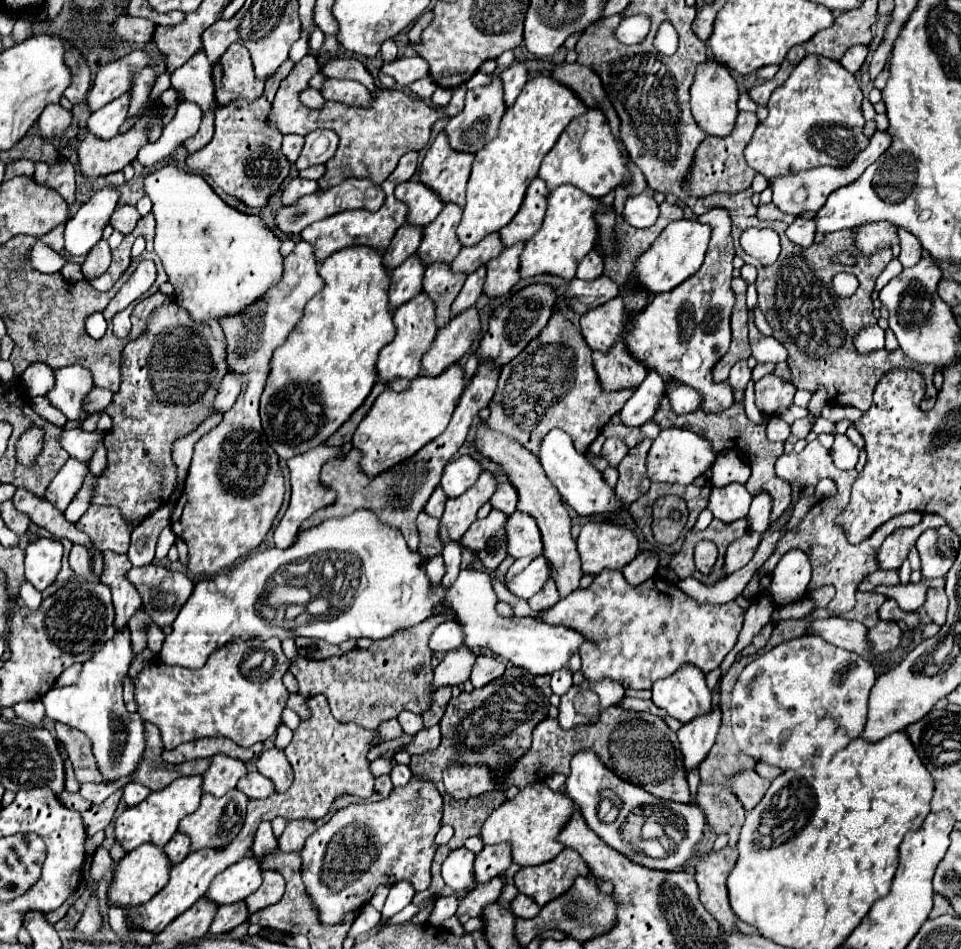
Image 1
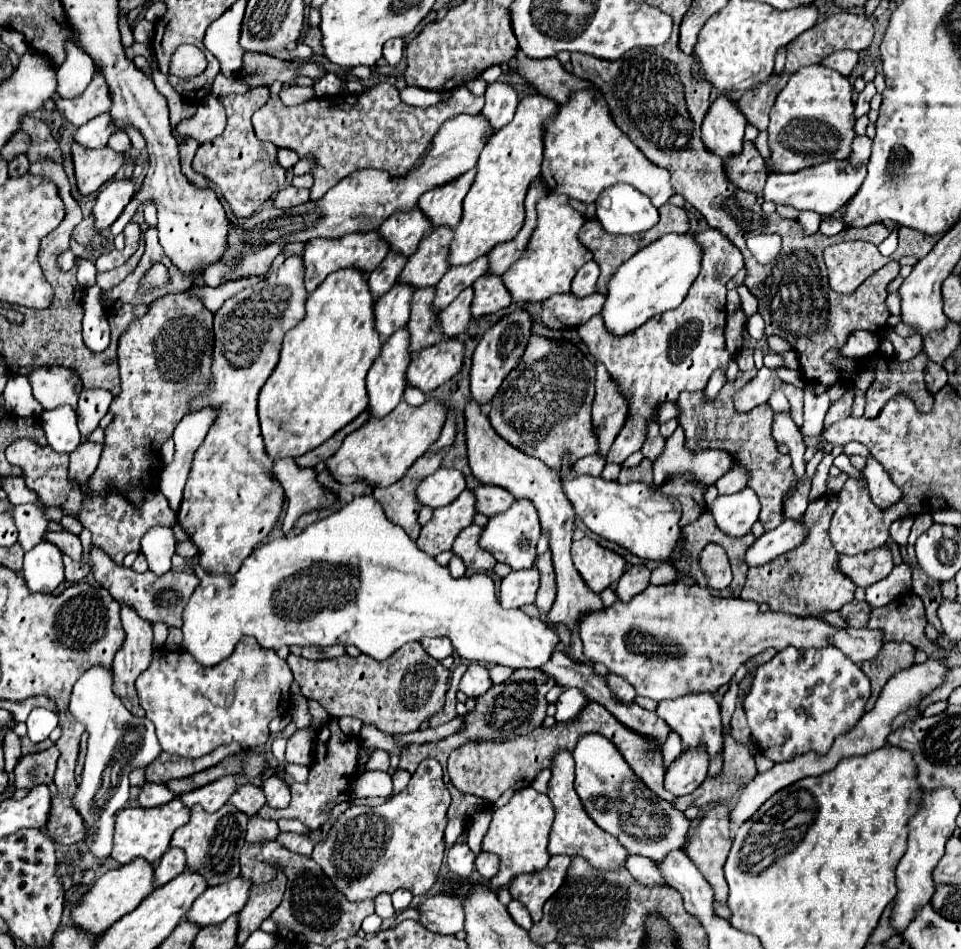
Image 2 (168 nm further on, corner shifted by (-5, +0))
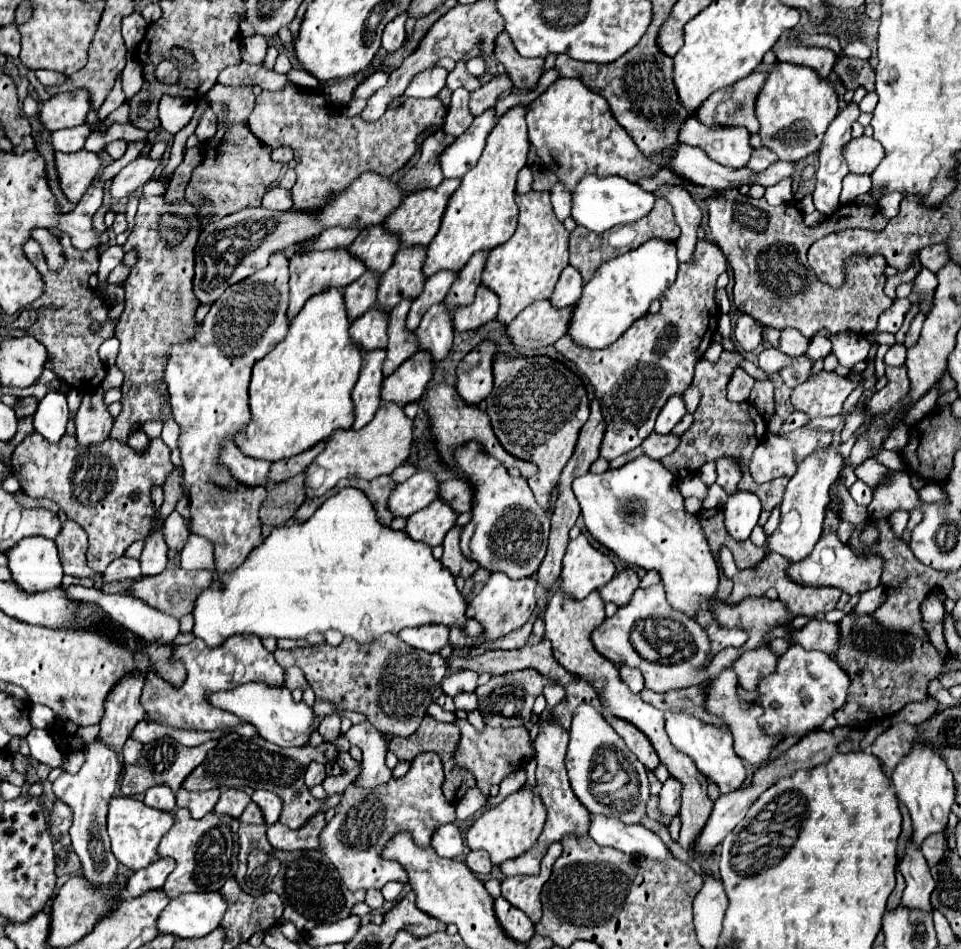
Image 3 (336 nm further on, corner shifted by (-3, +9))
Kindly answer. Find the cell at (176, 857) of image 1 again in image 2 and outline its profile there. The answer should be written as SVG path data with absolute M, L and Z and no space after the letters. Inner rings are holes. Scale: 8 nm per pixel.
M169 849L159 865L155 865L155 887L161 887L185 871L185 853L181 849Z

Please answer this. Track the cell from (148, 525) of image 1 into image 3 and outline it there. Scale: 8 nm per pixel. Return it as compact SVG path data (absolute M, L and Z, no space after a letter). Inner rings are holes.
M122 556L115 559L102 575L104 583L113 581L136 580L141 576L140 562L137 559Z

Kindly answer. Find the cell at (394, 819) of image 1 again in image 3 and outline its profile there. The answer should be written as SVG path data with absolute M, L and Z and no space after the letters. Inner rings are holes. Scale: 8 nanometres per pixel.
M423 752L413 762L409 772L377 790L353 788L349 786L343 794L343 800L335 808L335 816L319 834L319 850L333 862L339 870L343 884L355 890L381 890L387 882L399 880L409 882L405 868L395 860L381 858L387 842L399 832L411 832L413 842L421 848L431 846L435 830L447 822L455 822L453 804L443 796L443 764L435 752Z

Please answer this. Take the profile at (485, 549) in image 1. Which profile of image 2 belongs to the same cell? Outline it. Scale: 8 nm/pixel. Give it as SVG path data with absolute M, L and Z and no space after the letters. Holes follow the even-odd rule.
M469 525L467 529L463 529L457 535L451 551L453 551L453 555L457 555L457 557L463 559L463 563L465 563L467 569L475 569L475 571L487 573L487 571L493 569L495 559L477 545L477 539L479 539L481 531L483 529L477 527L477 525Z

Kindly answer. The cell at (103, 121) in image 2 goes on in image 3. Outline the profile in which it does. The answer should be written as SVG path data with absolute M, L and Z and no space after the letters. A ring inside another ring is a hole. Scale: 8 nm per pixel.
M87 122L73 126L73 128L57 130L57 132L53 132L53 148L61 150L61 152L77 152L85 146L85 140L91 134L91 130L93 128Z

